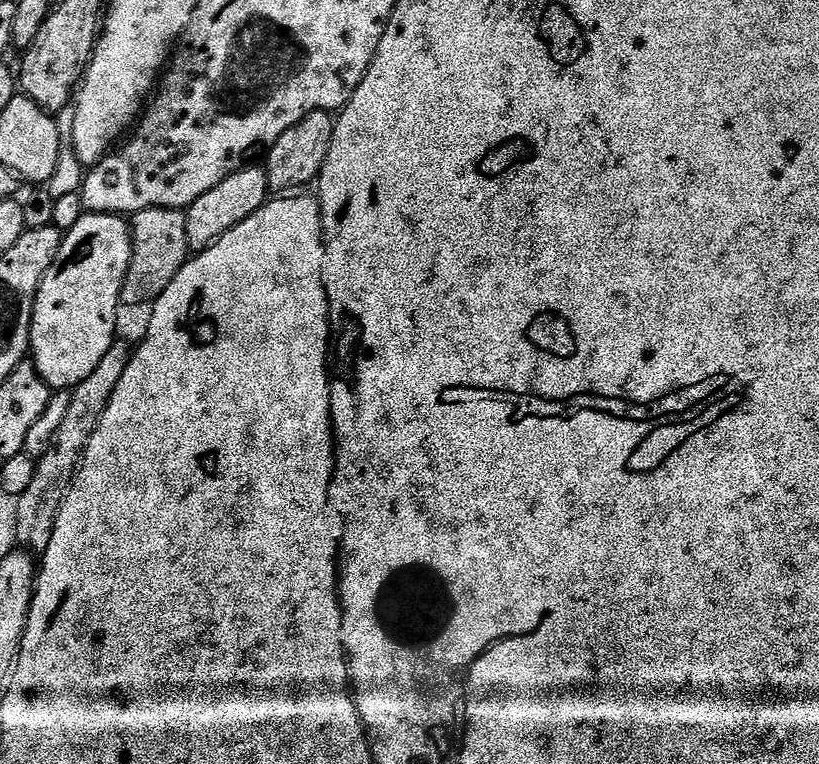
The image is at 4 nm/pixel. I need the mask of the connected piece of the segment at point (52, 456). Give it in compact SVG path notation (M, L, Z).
M101 370L90 374L90 378L81 382L79 387L71 389L70 410L67 411L50 450L47 450L44 457L36 460L36 473L30 488L19 497L17 538L25 549L43 554L50 546L54 522L58 518L62 502L70 490L76 472L80 469L86 446L94 430L98 430L102 414L106 414L106 406L114 390L118 390L118 382L122 382L122 371Z

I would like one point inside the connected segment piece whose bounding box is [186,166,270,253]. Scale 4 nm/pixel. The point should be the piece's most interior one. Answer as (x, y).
(236, 198)

